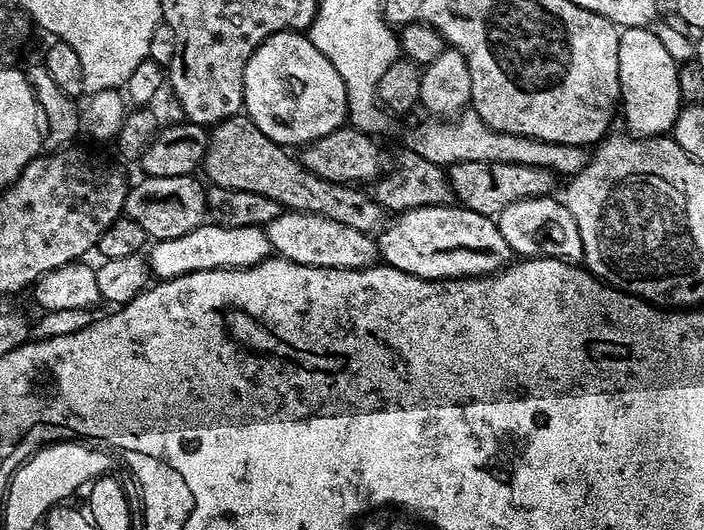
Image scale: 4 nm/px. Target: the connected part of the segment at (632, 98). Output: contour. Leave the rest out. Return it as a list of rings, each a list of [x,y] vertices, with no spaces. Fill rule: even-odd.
[[[651,27],[625,28],[618,42],[618,82],[622,116],[633,136],[663,136],[671,133],[682,101],[678,90],[678,60],[652,33]]]

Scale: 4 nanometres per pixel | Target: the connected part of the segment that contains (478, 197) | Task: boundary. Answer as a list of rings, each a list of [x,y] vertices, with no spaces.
[[[458,162],[447,169],[447,174],[456,200],[463,207],[493,218],[499,216],[502,210],[506,210],[510,202],[518,202],[522,198],[553,195],[557,191],[556,183],[558,183],[558,177],[554,172],[548,172],[544,168],[527,168],[506,162],[497,164]]]

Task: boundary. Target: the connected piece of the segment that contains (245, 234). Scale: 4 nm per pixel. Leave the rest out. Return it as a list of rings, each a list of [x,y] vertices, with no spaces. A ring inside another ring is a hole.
[[[205,222],[179,238],[155,241],[149,247],[148,261],[149,271],[157,279],[169,280],[198,270],[249,268],[269,259],[271,254],[272,247],[261,225],[234,227],[220,222]]]

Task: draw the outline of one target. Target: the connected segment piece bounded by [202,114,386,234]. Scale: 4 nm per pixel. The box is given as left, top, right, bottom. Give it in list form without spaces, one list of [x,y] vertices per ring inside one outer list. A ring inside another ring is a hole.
[[[247,114],[231,116],[221,124],[211,125],[202,172],[208,175],[209,185],[230,190],[250,190],[250,194],[266,194],[266,198],[274,198],[281,209],[313,212],[334,222],[354,226],[354,230],[372,234],[385,223],[384,208],[363,187],[335,184],[318,178],[288,152],[291,151],[285,145],[266,138],[266,134],[254,126]]]

